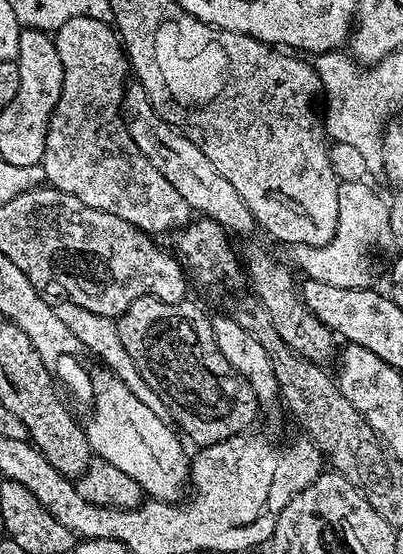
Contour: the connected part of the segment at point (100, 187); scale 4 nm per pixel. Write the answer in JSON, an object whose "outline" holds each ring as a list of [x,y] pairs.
{"outline":[[[82,16],[68,19],[58,31],[53,33],[52,39],[56,46],[56,50],[59,52],[60,61],[63,62],[63,88],[62,93],[59,96],[59,102],[57,111],[50,118],[49,128],[49,144],[48,148],[51,153],[59,152],[62,156],[52,156],[52,154],[46,154],[41,163],[40,168],[46,171],[45,183],[52,188],[59,188],[61,192],[67,192],[72,194],[76,198],[80,198],[80,202],[84,202],[89,208],[94,208],[98,212],[107,212],[110,216],[114,216],[120,222],[126,220],[130,224],[135,224],[142,232],[166,232],[169,228],[173,230],[181,230],[185,228],[192,220],[192,209],[188,202],[184,200],[176,192],[176,188],[172,186],[160,171],[156,170],[156,166],[152,166],[152,163],[140,152],[140,147],[136,146],[136,142],[132,140],[132,136],[129,134],[127,128],[127,121],[124,119],[123,113],[120,111],[120,105],[123,103],[124,97],[124,85],[122,86],[122,79],[126,76],[126,64],[128,68],[128,57],[122,47],[121,39],[113,27],[109,23],[103,20],[98,20],[94,16]]]}

